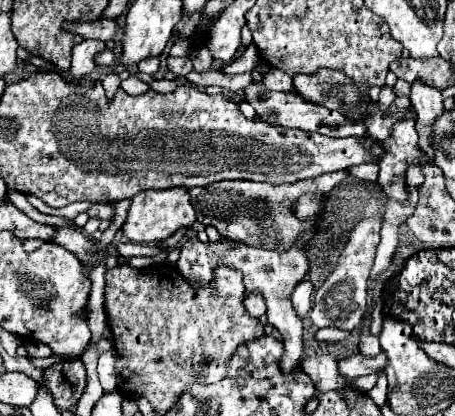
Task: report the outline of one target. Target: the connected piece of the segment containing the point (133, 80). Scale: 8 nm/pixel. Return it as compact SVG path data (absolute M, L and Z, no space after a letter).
M130 75L126 81L122 81L122 85L120 85L128 95L137 96L145 93L150 89L150 86L144 82L142 82L134 75Z

